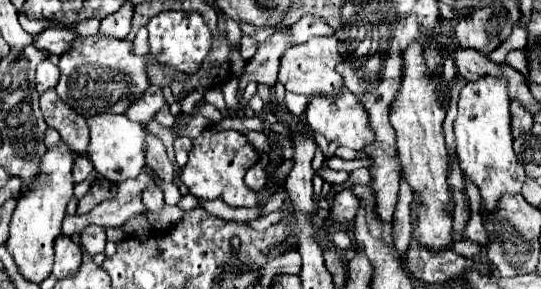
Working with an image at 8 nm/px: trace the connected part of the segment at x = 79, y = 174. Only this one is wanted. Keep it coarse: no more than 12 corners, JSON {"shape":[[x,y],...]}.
{"shape":[[86,154],[76,156],[72,176],[82,182],[94,170]]}

